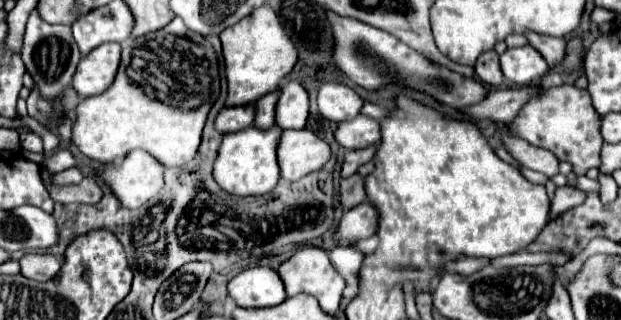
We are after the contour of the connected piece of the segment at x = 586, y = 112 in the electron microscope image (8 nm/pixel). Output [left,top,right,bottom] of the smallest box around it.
[508,84,604,176]

